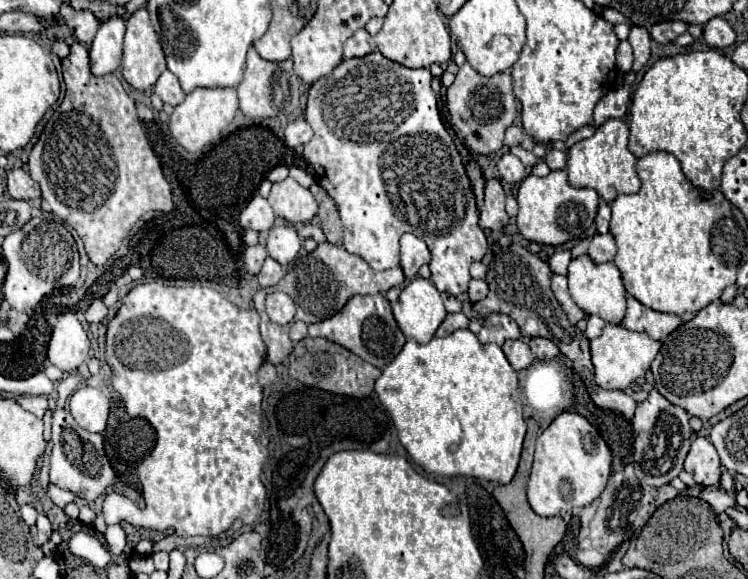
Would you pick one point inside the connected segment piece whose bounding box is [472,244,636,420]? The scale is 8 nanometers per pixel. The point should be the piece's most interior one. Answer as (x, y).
(519, 282)

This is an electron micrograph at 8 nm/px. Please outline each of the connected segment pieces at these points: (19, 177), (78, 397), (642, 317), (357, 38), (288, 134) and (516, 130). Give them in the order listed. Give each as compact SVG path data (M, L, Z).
M22 168L8 172L6 190L8 190L8 194L10 194L12 198L20 198L20 200L40 198L40 186L38 186L38 184L28 176L28 172L24 172Z
M80 388L68 402L74 420L88 432L104 432L110 412L110 400L96 388Z
M626 296L626 302L628 302L628 310L626 310L626 318L624 318L622 326L628 330L644 332L650 338L662 342L662 340L666 340L668 334L672 334L682 324L680 316L650 310L632 296Z
M360 28L356 30L348 40L346 40L346 46L344 46L344 58L356 58L356 56L366 56L372 52L372 46L370 46L370 34Z
M296 118L294 122L290 122L284 130L284 142L288 148L296 148L296 146L304 146L308 140L312 140L312 128L304 118Z
M510 126L506 130L506 140L504 140L504 146L512 148L512 146L522 146L526 150L532 150L536 144L532 142L532 138L520 128L520 126Z

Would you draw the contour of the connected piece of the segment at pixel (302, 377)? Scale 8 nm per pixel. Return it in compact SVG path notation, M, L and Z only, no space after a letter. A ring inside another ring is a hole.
M304 338L296 344L292 356L290 356L290 376L302 384L332 392L332 394L346 394L354 398L366 398L374 390L374 382L382 374L380 368L360 360L356 354L348 352L336 342L330 342L326 338ZM376 372L376 380L374 380Z

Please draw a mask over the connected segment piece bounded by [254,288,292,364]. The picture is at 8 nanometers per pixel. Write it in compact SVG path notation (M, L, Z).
M266 288L258 290L254 294L254 306L256 306L258 314L260 314L260 334L262 334L262 340L266 344L268 362L280 364L292 352L292 342L288 338L290 326L278 326L278 324L270 322L270 318L266 316L266 310L264 310L266 294L272 294L272 292L266 290Z

